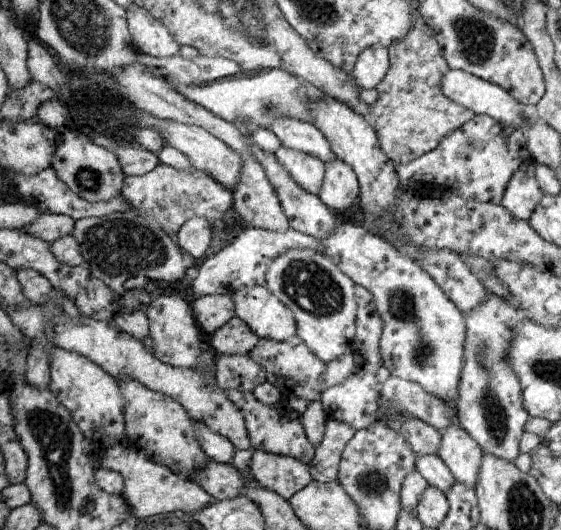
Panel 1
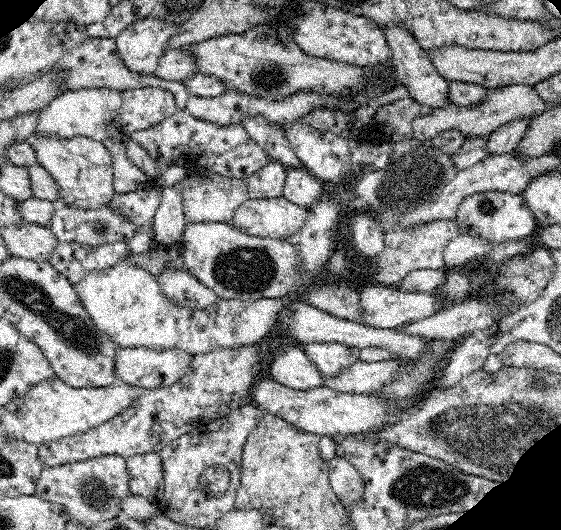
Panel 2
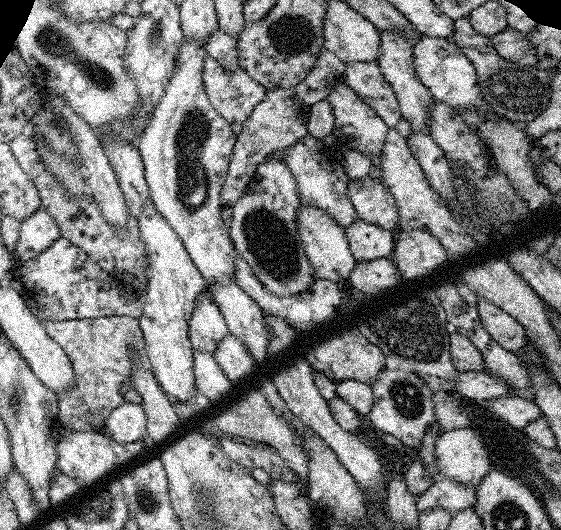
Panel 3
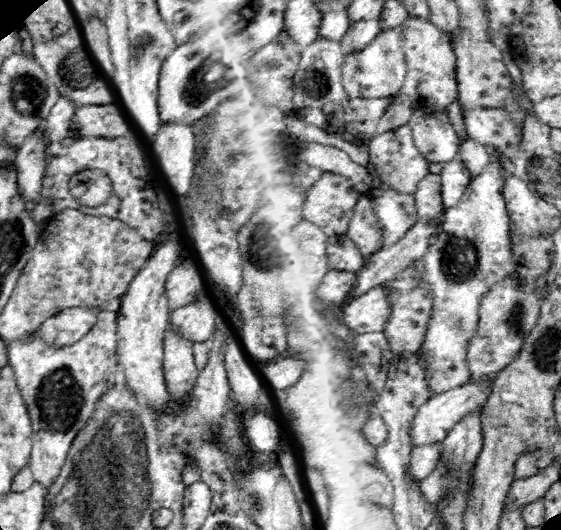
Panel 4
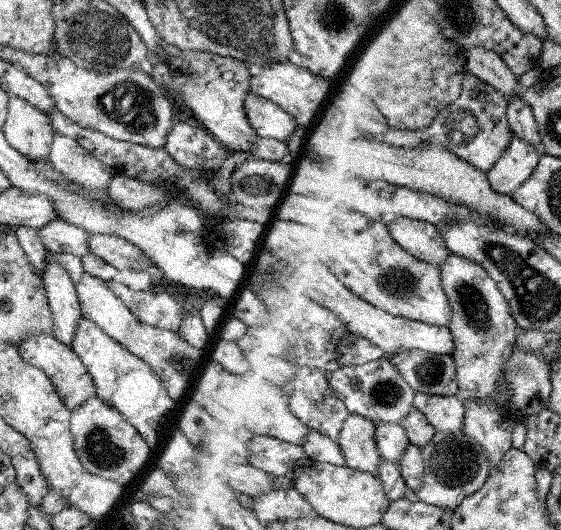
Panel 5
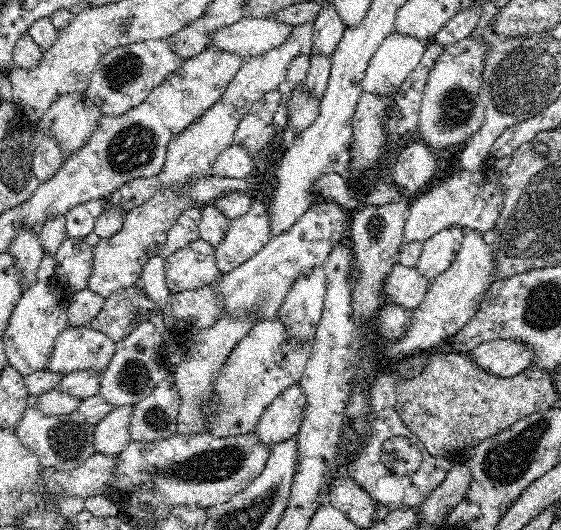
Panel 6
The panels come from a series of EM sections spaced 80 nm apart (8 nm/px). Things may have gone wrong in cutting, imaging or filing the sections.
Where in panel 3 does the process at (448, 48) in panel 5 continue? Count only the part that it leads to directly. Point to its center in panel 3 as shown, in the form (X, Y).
(98, 350)

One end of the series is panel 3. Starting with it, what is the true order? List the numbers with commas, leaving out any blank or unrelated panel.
3, 1, 2, 4, 6, 5

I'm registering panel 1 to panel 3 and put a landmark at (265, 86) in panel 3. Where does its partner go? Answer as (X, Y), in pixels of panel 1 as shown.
(376, 426)

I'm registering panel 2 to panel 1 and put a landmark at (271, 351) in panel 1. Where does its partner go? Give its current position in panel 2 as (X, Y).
(232, 193)

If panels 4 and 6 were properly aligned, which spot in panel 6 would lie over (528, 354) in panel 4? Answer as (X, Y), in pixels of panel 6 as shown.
(136, 33)

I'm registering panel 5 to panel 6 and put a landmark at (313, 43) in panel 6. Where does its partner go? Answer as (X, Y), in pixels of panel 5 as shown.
(66, 251)

